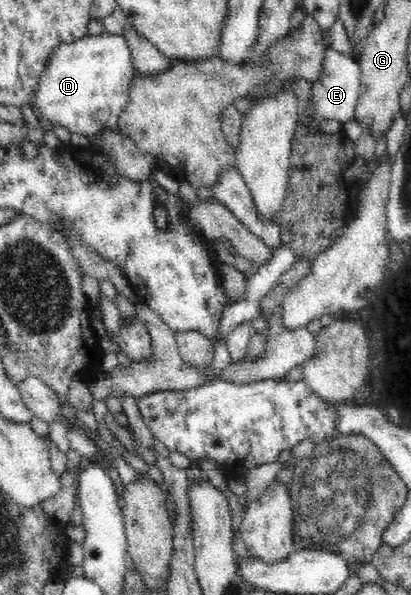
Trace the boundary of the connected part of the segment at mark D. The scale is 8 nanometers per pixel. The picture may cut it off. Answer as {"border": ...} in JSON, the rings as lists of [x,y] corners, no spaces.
{"border":[[[106,32],[94,36],[88,34],[74,42],[62,42],[60,46],[54,46],[54,50],[43,63],[42,70],[35,76],[35,84],[31,87],[30,98],[26,103],[35,114],[50,120],[51,124],[60,124],[64,128],[69,128],[70,133],[78,132],[92,139],[102,128],[116,126],[118,112],[126,102],[126,86],[134,72],[131,52],[122,34],[112,35]]]}

